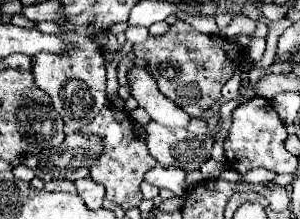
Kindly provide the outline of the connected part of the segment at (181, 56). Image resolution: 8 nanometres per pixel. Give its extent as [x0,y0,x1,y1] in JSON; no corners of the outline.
[133,21,243,117]

